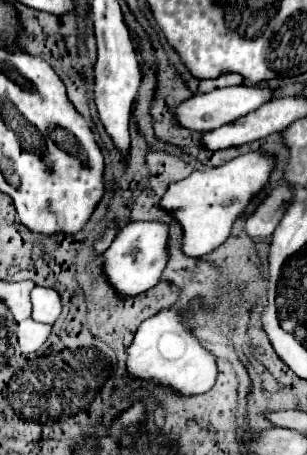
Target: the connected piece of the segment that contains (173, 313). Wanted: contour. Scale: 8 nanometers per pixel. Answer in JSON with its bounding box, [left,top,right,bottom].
[123,308,217,396]

